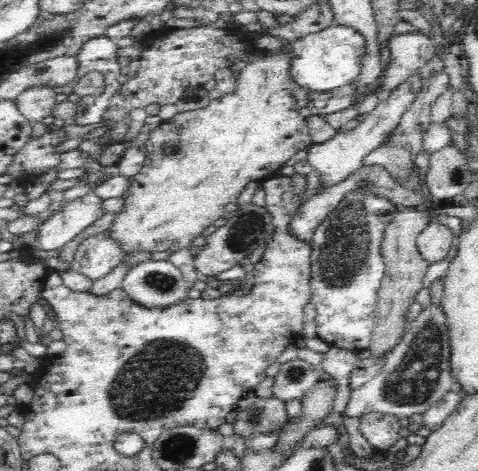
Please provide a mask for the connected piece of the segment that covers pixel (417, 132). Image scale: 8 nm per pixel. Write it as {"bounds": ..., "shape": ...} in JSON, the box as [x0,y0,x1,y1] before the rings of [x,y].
{"bounds":[362,70,451,178],"shape":[[[437,70],[433,74],[423,79],[423,84],[419,94],[415,96],[415,100],[411,102],[411,106],[407,108],[405,114],[400,118],[399,124],[392,130],[389,135],[389,144],[387,146],[379,146],[375,150],[372,150],[363,157],[362,163],[365,166],[371,165],[383,165],[387,167],[387,171],[391,173],[393,178],[406,177],[408,175],[408,168],[410,164],[415,160],[416,155],[422,150],[422,138],[427,127],[432,123],[431,106],[441,94],[445,94],[449,90],[449,82],[451,82],[451,76],[444,72],[444,70]]]}

